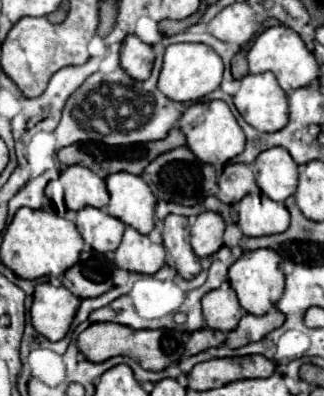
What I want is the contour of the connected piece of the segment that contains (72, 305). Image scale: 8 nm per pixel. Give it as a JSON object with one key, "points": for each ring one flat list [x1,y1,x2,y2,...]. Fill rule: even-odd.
{"points":[[41,283,35,287,33,305,29,311,33,327,43,337,59,341,67,335,80,304,81,300,71,295,65,287]]}

